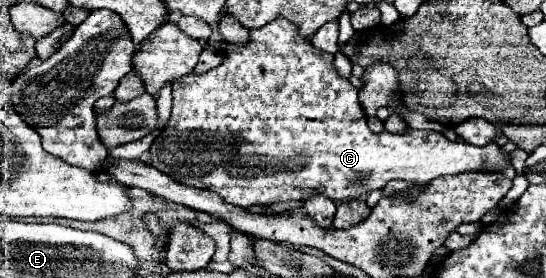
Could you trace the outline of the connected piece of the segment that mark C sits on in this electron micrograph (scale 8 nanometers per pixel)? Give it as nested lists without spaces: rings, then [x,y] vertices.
[[[276,18],[268,22],[262,28],[252,28],[250,32],[250,42],[246,44],[226,44],[224,50],[224,60],[220,66],[212,68],[206,74],[188,74],[182,80],[172,84],[172,114],[166,124],[166,128],[156,136],[150,148],[150,166],[156,170],[168,174],[172,180],[178,180],[182,184],[202,188],[202,190],[212,190],[216,192],[226,204],[238,206],[238,208],[250,208],[250,206],[270,206],[274,202],[286,202],[286,200],[306,200],[308,196],[324,194],[332,200],[350,200],[350,198],[362,198],[368,192],[376,188],[384,188],[390,180],[406,180],[414,184],[426,184],[434,178],[448,176],[448,174],[464,174],[464,172],[498,172],[504,170],[510,164],[510,154],[504,152],[498,144],[486,144],[486,146],[472,146],[466,142],[458,140],[448,140],[440,132],[432,130],[412,130],[408,128],[404,134],[390,134],[390,132],[380,132],[374,134],[368,128],[366,114],[362,112],[362,106],[358,104],[358,88],[348,82],[348,78],[342,78],[334,66],[334,54],[326,54],[318,50],[310,38],[302,36],[300,30],[286,18]]]

